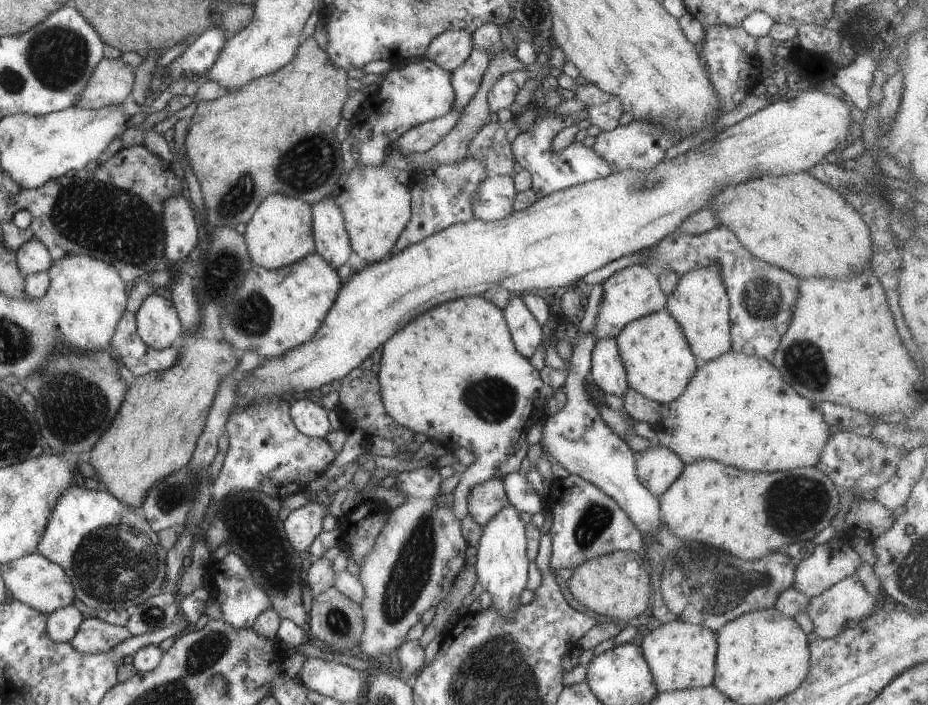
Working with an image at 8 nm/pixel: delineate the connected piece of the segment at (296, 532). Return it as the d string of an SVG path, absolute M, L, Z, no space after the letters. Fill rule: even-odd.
M311 501L298 510L292 510L283 522L286 537L298 552L305 552L323 530L323 519L328 514L327 506Z

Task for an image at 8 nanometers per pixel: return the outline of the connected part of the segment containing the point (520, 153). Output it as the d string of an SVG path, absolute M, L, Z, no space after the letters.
M555 108L554 110L537 110L539 111L539 115L535 119L535 125L531 127L529 131L521 131L511 145L514 160L516 160L523 169L529 172L533 179L531 190L537 199L542 199L554 192L568 189L580 183L604 178L613 172L611 166L608 165L604 159L600 158L600 156L594 152L593 148L585 147L582 142L575 141L562 151L553 150L551 145L555 136L558 135L562 129L574 125L583 116L578 114L562 116Z

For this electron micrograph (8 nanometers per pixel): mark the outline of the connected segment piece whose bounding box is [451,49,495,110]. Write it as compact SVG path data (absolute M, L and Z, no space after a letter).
M473 49L470 57L453 70L451 84L455 93L455 108L462 110L475 96L481 80L493 60L495 49Z

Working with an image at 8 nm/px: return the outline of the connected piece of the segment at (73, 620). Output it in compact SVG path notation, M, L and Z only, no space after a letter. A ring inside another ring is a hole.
M74 604L47 615L46 635L56 643L69 643L78 632L83 616Z

